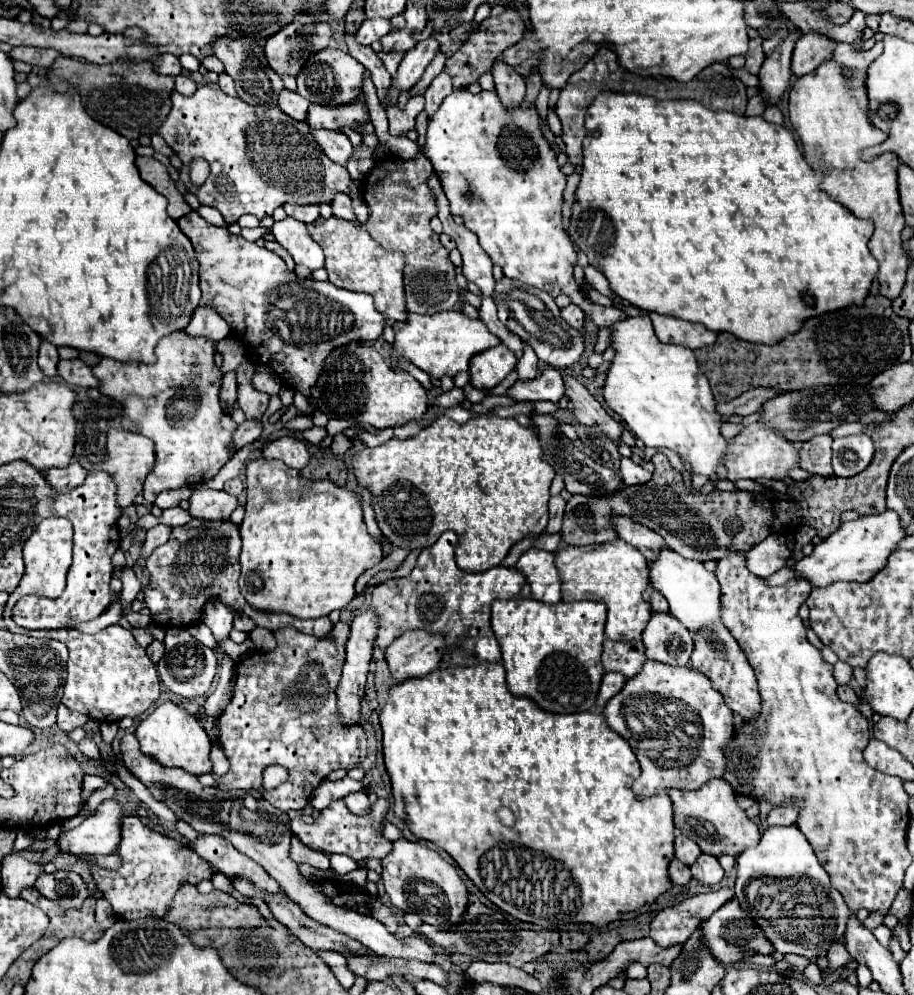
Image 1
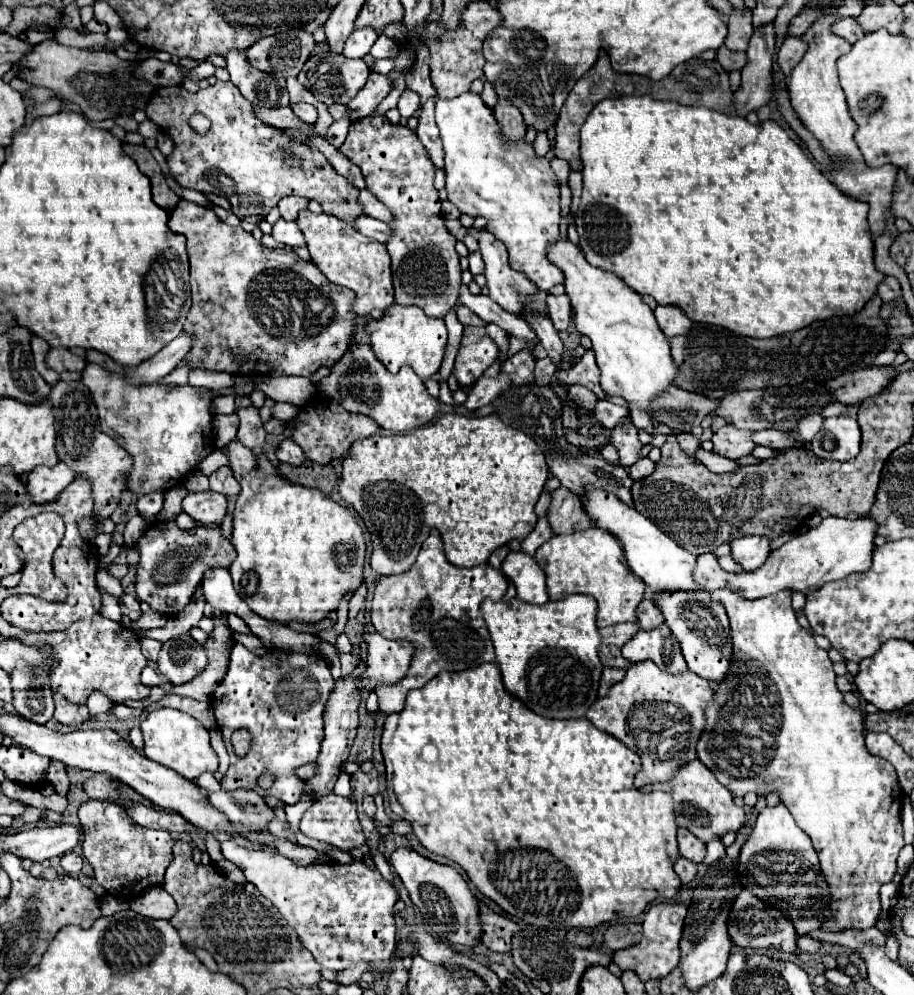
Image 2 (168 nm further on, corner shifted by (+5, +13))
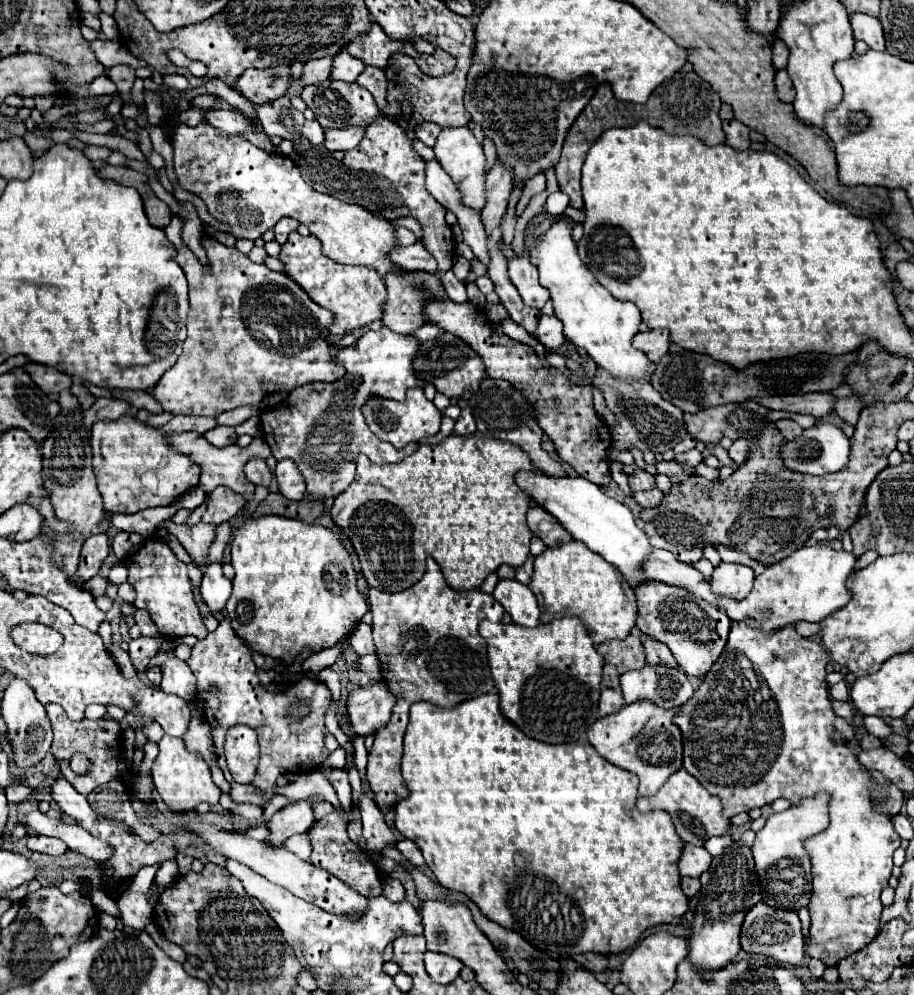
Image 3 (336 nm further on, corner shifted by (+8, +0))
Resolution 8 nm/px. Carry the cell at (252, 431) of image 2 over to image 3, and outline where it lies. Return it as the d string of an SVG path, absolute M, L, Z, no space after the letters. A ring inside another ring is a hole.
M250 458L246 468L244 468L244 472L246 472L246 478L250 482L262 484L262 486L270 486L272 476L270 476L270 470L268 470L268 466L266 466L266 462L262 458Z

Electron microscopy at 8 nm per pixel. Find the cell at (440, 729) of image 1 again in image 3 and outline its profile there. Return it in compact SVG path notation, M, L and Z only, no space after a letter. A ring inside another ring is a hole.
M490 692L480 694L476 698L468 698L466 702L460 702L454 708L440 708L432 702L414 702L410 706L410 724L404 734L404 754L400 758L400 774L408 788L408 796L398 800L394 806L394 826L404 838L412 840L420 848L428 868L434 872L438 882L450 890L464 892L492 922L498 922L500 926L522 934L522 938L526 938L526 942L530 942L532 946L560 956L584 952L624 952L626 948L636 944L636 940L646 928L656 924L678 924L688 908L688 898L682 894L678 874L678 858L684 842L678 838L670 814L666 814L664 810L640 814L636 810L636 774L610 764L588 742L546 744L528 738L518 726L514 726L508 718L502 716L498 702L498 694Z

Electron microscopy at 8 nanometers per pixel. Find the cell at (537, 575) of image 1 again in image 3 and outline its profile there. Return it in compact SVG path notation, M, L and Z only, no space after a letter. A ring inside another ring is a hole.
M502 578L494 590L494 598L512 616L512 622L518 622L520 626L530 626L530 628L540 624L538 600L528 584Z

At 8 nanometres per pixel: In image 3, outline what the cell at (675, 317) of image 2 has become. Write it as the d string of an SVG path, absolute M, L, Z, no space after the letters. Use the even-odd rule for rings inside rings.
M668 330L638 332L634 336L634 346L644 350L652 362L658 362L670 348L670 332Z

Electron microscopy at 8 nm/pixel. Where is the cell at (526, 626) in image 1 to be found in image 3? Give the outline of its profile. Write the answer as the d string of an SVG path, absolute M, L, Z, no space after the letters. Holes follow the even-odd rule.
M564 616L548 624L526 628L520 624L502 622L480 622L480 636L488 644L488 662L494 684L500 694L500 710L510 722L514 722L530 738L562 744L586 738L586 730L598 720L598 698L600 698L600 676L604 658L596 652L584 622L578 616Z

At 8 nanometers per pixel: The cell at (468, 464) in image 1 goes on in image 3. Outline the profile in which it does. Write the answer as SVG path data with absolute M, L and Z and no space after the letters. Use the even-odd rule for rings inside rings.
M450 434L446 442L420 444L414 454L396 464L374 464L368 456L360 454L356 458L356 478L334 498L330 514L354 544L368 586L384 592L406 590L422 578L426 558L432 556L450 588L472 590L480 588L484 578L498 570L500 564L518 568L530 556L532 532L526 524L526 512L532 498L514 480L514 474L520 470L534 470L528 454L520 446L478 434Z

